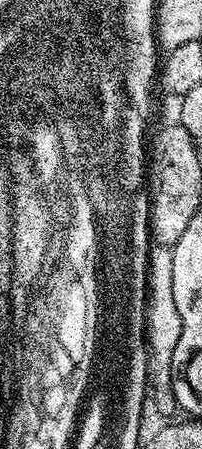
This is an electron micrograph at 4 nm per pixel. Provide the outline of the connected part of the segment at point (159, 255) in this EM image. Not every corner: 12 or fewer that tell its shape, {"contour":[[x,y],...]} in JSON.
{"contour":[[151,248],[148,263],[148,373],[151,402],[177,410],[174,345],[182,317],[174,302],[174,257]]}

